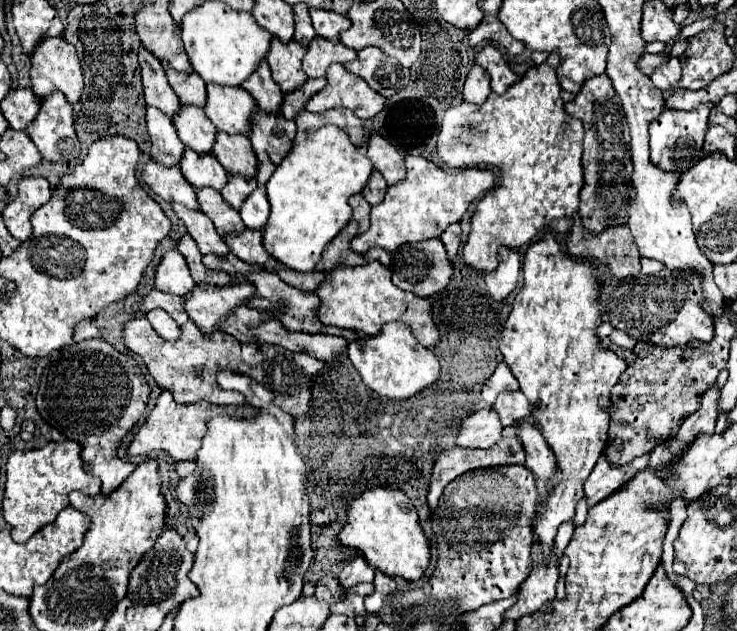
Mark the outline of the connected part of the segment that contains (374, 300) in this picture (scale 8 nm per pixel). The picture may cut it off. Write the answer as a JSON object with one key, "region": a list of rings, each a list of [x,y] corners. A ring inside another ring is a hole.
{"region":[[[371,262],[357,268],[339,266],[331,270],[329,280],[321,284],[321,288],[317,290],[317,296],[321,298],[319,318],[323,324],[351,328],[365,336],[377,336],[383,324],[397,320],[397,322],[409,324],[423,346],[433,348],[437,342],[441,342],[439,328],[433,324],[433,318],[431,318],[433,316],[431,302],[413,292],[405,292],[397,288],[391,282],[391,270],[385,268],[381,262]]]}

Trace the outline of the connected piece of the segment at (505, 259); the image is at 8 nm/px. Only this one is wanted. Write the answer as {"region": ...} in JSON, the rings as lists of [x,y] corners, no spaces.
{"region":[[[501,248],[499,266],[495,268],[495,272],[485,272],[487,290],[495,300],[505,300],[505,296],[517,286],[519,268],[519,252],[515,248]]]}

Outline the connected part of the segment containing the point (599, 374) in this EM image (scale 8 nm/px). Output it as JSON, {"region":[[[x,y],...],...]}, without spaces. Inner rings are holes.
{"region":[[[547,232],[525,250],[525,284],[515,296],[501,340],[501,352],[519,380],[521,392],[529,402],[539,402],[533,418],[563,472],[563,480],[551,490],[543,508],[537,508],[533,522],[545,556],[551,554],[559,524],[575,516],[575,506],[583,498],[583,482],[609,444],[611,388],[627,368],[627,362],[603,348],[597,336],[603,314],[599,308],[601,276],[603,266],[567,256],[553,232]]]}

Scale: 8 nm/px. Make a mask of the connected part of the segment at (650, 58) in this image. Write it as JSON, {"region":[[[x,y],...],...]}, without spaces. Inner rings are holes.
{"region":[[[647,54],[647,56],[643,56],[639,62],[641,62],[641,70],[645,72],[645,74],[651,74],[655,68],[659,68],[661,64],[665,64],[665,60],[669,60],[669,56],[665,56],[665,54]]]}

